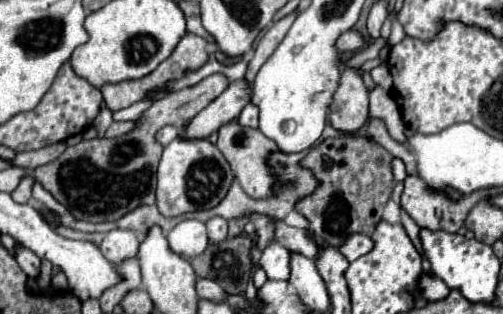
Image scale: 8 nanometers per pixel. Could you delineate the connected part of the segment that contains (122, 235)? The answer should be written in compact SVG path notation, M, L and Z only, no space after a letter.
M114 228L104 236L104 240L100 244L100 250L102 250L106 260L110 260L112 264L118 264L126 258L136 258L138 242L140 242L140 238L134 230Z

